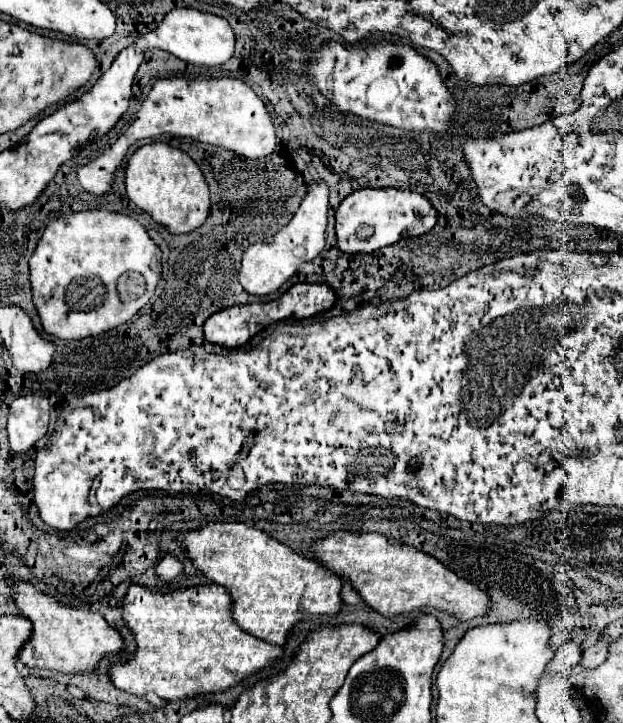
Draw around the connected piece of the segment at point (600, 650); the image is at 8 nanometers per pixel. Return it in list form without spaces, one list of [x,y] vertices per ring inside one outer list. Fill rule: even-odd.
[[[599,638],[591,648],[587,648],[581,654],[581,666],[583,668],[595,668],[603,662],[605,656],[607,656],[607,642],[603,638]]]

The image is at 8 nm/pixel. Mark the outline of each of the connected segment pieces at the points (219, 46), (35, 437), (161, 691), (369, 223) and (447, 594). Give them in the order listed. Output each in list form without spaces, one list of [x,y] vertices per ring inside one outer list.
[[[175,8],[169,14],[165,14],[163,22],[149,34],[145,34],[147,46],[161,48],[173,56],[177,56],[183,62],[199,64],[199,66],[221,66],[225,64],[235,50],[235,34],[229,26],[229,22],[221,16],[205,14],[193,8]]]
[[[19,396],[9,406],[9,446],[15,454],[35,448],[49,428],[49,402],[41,396]]]
[[[203,584],[203,586],[195,586],[195,588],[185,588],[185,590],[173,590],[173,592],[167,592],[167,594],[161,594],[161,592],[151,592],[149,588],[143,588],[143,586],[131,586],[127,596],[125,596],[125,602],[123,602],[123,618],[127,622],[127,626],[131,628],[135,640],[137,640],[137,654],[131,662],[123,662],[123,664],[115,664],[111,666],[109,670],[109,676],[111,676],[111,682],[123,690],[123,692],[129,692],[133,696],[147,696],[149,692],[157,694],[159,698],[163,700],[187,700],[187,698],[195,698],[195,696],[201,696],[201,694],[215,694],[215,692],[225,692],[237,684],[241,684],[247,676],[251,674],[257,674],[265,668],[271,668],[279,656],[283,656],[283,648],[281,646],[273,646],[273,644],[267,644],[267,642],[261,642],[259,638],[247,634],[245,630],[241,630],[241,626],[233,620],[231,616],[231,606],[233,606],[233,600],[231,600],[231,594],[227,588],[219,586],[219,584]]]
[[[363,188],[349,194],[335,212],[337,248],[343,254],[371,254],[401,238],[421,236],[437,222],[437,212],[425,196],[413,190]]]
[[[335,532],[311,546],[311,552],[331,572],[347,580],[359,596],[379,614],[395,618],[401,614],[419,612],[423,608],[435,608],[461,622],[469,622],[489,612],[489,598],[475,584],[459,578],[453,570],[443,566],[433,556],[419,552],[411,546],[391,544],[381,534],[351,534]]]

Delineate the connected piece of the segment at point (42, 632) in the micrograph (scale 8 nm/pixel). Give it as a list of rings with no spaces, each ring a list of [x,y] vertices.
[[[13,584],[15,604],[21,614],[31,620],[33,636],[21,650],[21,662],[35,670],[55,670],[59,674],[89,674],[103,658],[119,658],[125,650],[125,642],[117,628],[109,626],[99,612],[89,608],[73,608],[57,602],[49,594],[41,594],[33,584]]]

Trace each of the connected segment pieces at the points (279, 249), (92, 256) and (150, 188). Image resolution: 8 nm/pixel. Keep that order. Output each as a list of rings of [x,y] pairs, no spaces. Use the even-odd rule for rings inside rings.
[[[309,184],[305,198],[291,222],[277,232],[267,244],[253,244],[243,252],[239,282],[253,296],[269,296],[277,292],[303,262],[313,260],[325,248],[325,228],[327,228],[327,184]]]
[[[85,210],[49,222],[29,260],[29,272],[43,330],[61,340],[81,340],[109,332],[141,310],[161,278],[161,250],[131,216]],[[125,272],[143,274],[147,284],[145,294],[131,302],[123,302],[117,292],[117,280]]]
[[[165,142],[145,144],[129,158],[125,184],[129,200],[151,214],[151,218],[171,234],[189,234],[203,226],[209,216],[211,198],[203,172],[185,152]]]

